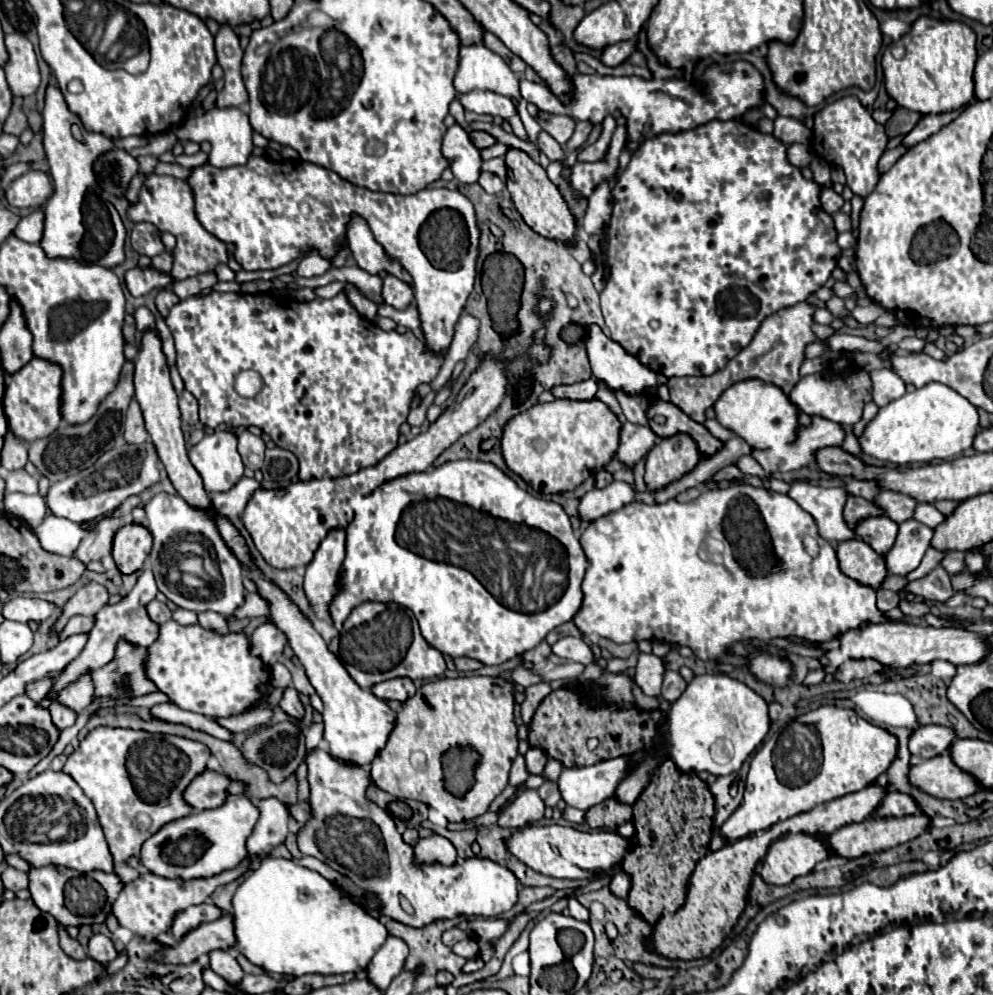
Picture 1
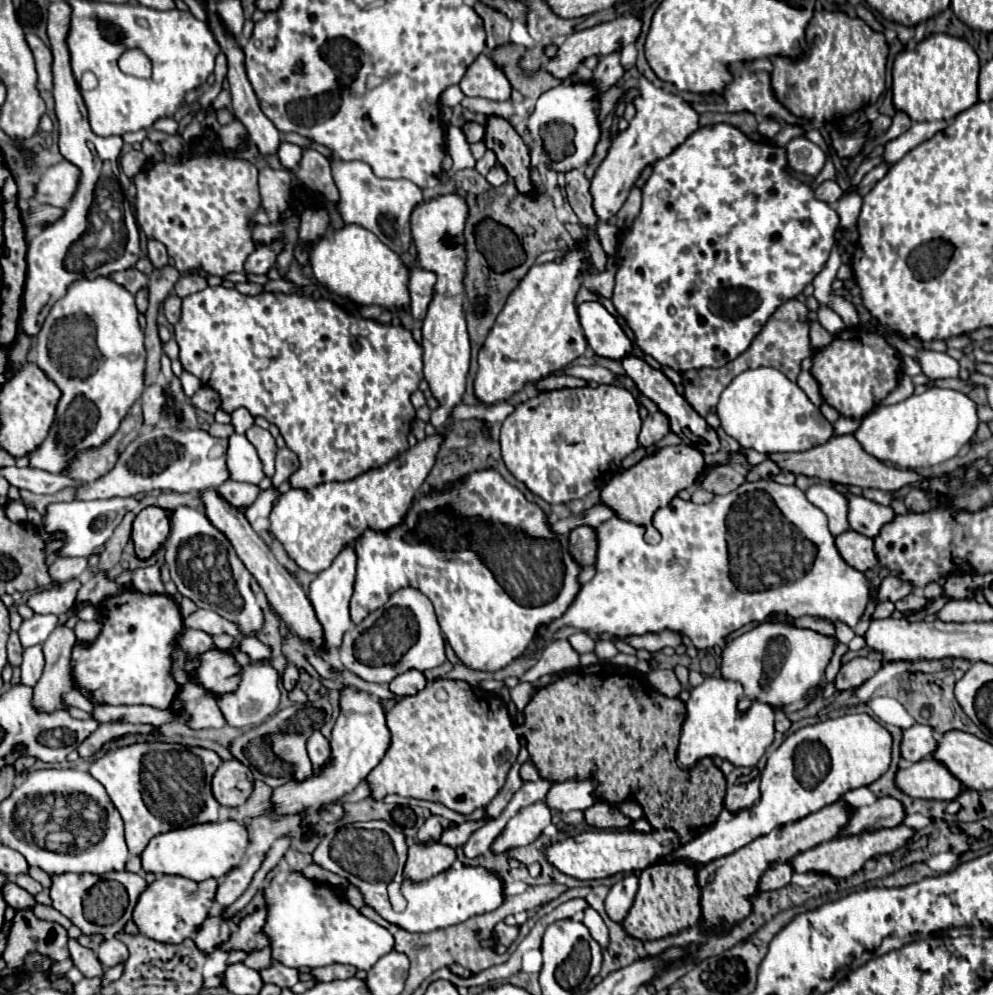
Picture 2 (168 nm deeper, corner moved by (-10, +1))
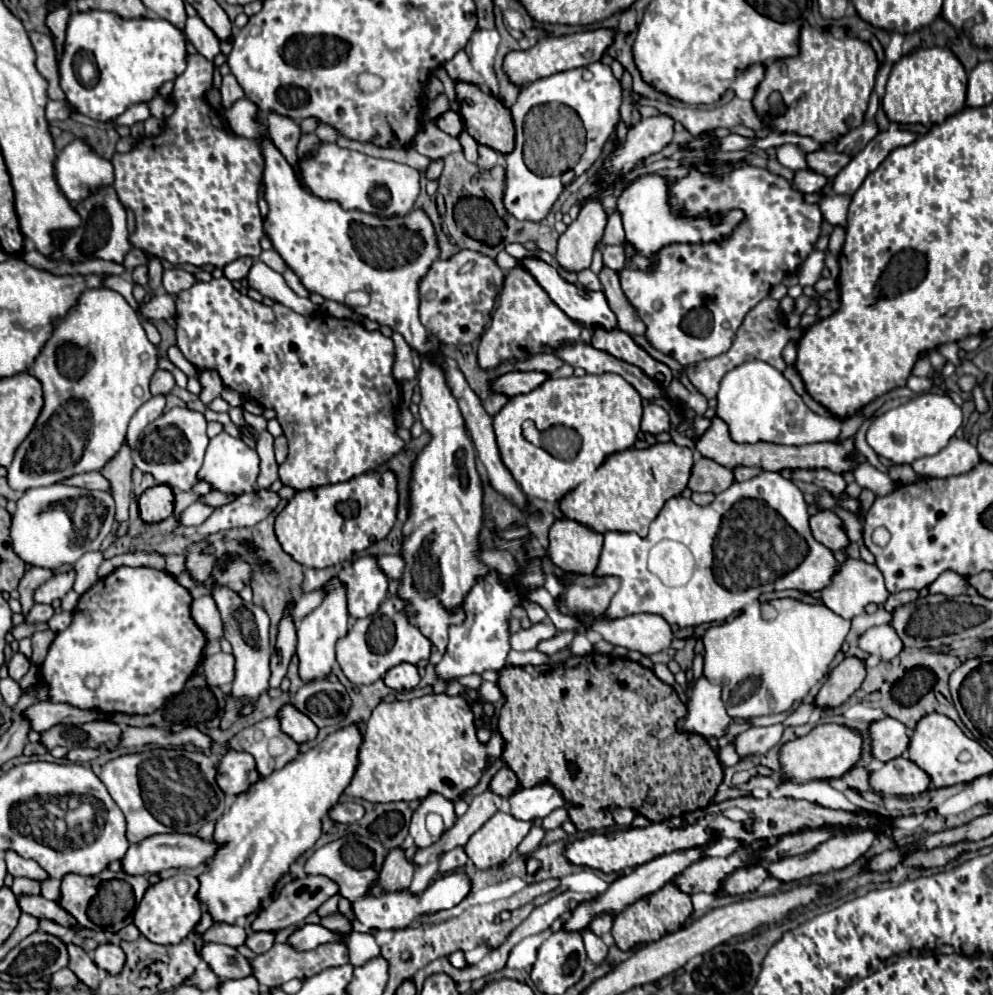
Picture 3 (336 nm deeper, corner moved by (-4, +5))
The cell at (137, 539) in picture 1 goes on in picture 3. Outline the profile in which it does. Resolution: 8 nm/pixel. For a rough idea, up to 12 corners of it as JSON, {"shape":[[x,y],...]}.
{"shape":[[168,485],[146,489],[140,517],[160,523],[172,515],[174,495]]}

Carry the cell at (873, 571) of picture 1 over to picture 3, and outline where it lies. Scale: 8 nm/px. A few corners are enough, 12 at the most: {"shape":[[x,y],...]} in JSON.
{"shape":[[832,511],[810,515],[814,539],[830,551],[848,545],[842,521]]}

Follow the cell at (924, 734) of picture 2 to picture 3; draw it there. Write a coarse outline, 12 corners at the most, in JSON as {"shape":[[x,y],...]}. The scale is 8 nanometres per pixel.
{"shape":[[892,717],[872,721],[872,757],[890,761],[908,749],[906,727]]}

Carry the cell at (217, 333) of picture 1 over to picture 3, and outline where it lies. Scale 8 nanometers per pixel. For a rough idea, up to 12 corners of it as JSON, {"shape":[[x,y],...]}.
{"shape":[[176,295],[200,371],[276,411],[302,491],[402,451],[390,337],[266,307]]}

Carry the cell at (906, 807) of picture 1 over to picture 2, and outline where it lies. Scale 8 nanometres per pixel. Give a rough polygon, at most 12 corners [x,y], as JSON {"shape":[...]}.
{"shape":[[882,797],[860,807],[846,835],[896,827],[906,817],[904,805]]}

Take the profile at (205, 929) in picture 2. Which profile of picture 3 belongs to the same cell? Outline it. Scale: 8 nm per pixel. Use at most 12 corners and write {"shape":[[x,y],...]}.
{"shape":[[208,943],[202,959],[220,979],[244,979],[252,965],[234,947]]}

